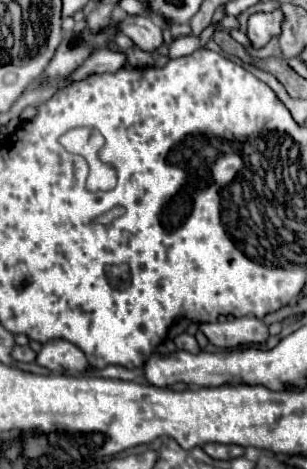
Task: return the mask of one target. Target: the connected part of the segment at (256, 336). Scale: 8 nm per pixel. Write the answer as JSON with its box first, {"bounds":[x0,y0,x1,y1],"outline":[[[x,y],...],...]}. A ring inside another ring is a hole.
{"bounds":[201,317,269,349],"outline":[[[239,317],[223,323],[201,323],[203,335],[219,349],[233,349],[237,345],[265,343],[269,333],[267,325],[257,317]]]}

